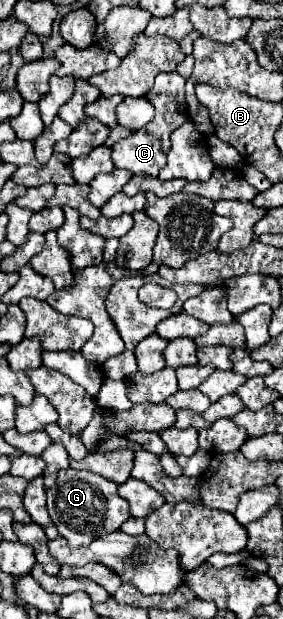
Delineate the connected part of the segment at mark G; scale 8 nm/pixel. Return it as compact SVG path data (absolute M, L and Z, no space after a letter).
M61 470L55 484L47 490L47 512L57 526L59 534L67 538L71 548L87 546L97 536L111 534L121 528L121 524L131 516L127 502L117 494L117 484L105 480L103 476L91 474L87 470Z

